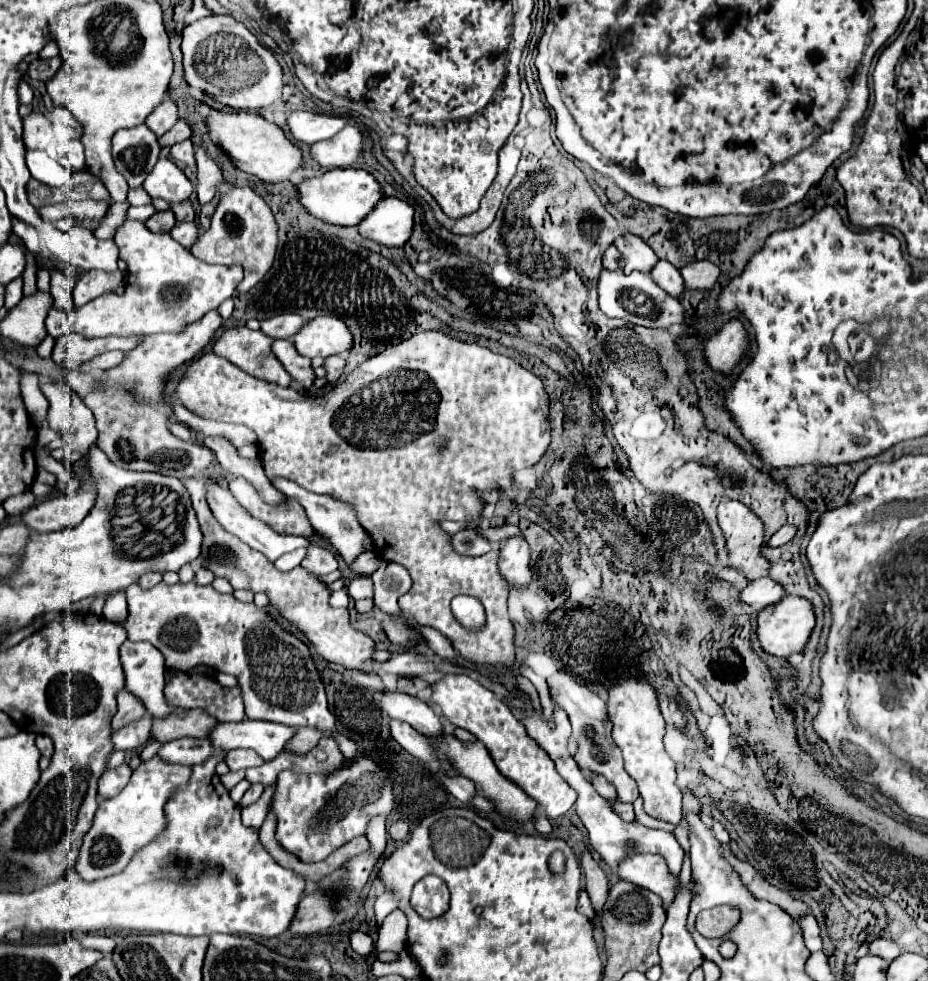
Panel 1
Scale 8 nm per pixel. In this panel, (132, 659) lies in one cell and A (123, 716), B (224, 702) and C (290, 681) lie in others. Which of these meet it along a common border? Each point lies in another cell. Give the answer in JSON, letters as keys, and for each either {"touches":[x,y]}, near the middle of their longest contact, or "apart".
{"A":{"touches":[137,698]},"B":{"touches":[165,696]},"C":{"touches":[155,647]}}

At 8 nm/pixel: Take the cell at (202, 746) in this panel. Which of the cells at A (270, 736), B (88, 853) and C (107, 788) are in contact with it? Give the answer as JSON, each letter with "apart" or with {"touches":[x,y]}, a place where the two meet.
{"A":{"touches":[212,744]},"B":{"touches":[173,763]},"C":"apart"}

